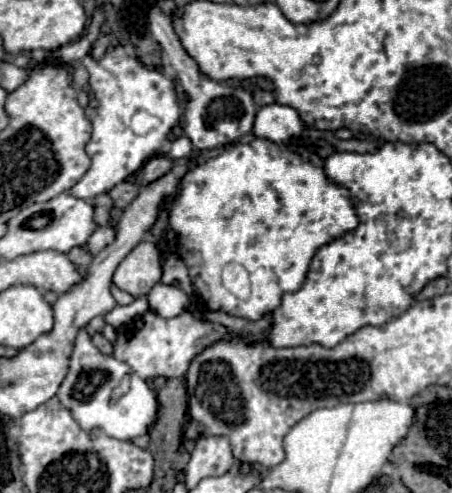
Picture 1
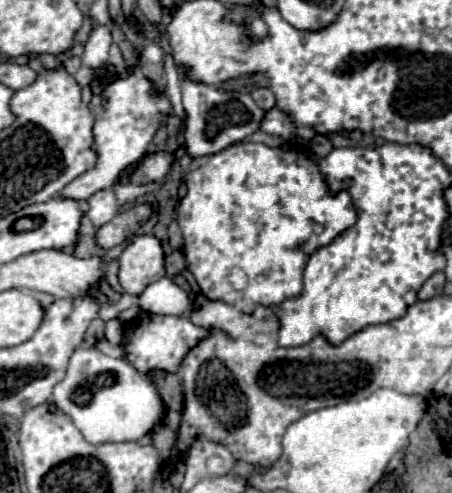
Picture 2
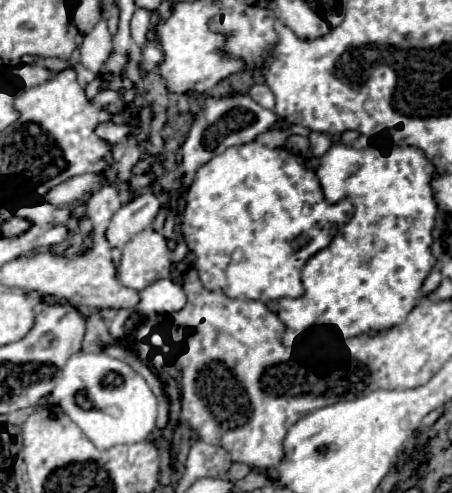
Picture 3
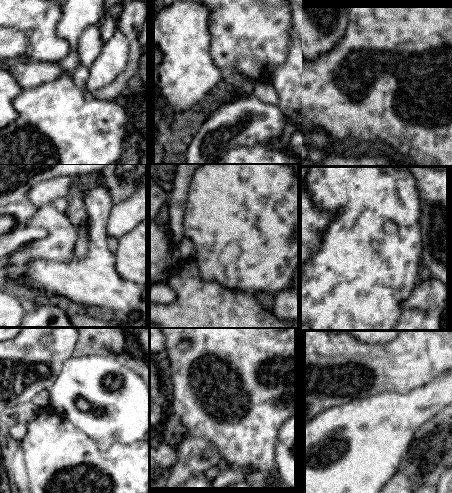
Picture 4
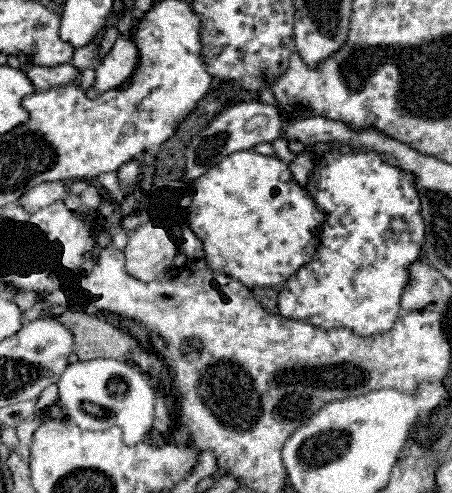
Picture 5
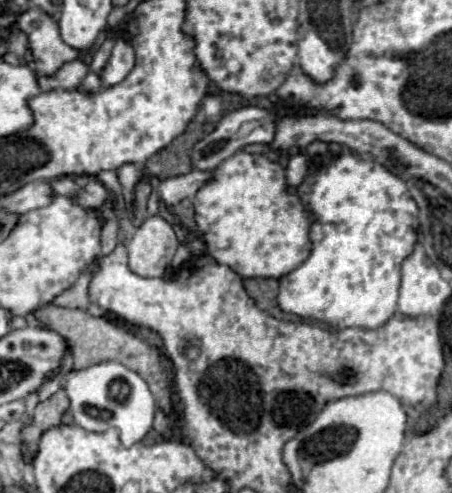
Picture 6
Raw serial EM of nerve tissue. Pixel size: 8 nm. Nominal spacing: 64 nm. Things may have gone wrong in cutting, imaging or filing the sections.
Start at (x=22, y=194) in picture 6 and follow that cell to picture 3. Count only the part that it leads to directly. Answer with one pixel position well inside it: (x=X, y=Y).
(x=74, y=189)

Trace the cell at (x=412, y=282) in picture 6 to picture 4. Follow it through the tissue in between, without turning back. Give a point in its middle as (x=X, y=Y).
(x=431, y=294)

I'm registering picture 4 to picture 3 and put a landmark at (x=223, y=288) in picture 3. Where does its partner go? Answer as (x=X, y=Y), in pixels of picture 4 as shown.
(x=218, y=286)

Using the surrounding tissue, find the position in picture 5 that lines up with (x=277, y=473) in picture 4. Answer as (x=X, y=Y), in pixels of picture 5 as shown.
(x=285, y=480)

